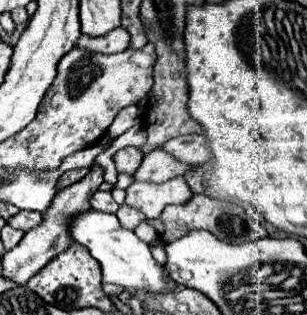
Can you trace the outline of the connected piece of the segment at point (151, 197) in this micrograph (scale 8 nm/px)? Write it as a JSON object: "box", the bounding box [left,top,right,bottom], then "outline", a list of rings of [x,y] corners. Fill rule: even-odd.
{"box":[126,177,192,219],"outline":[[[174,177],[166,183],[138,183],[134,181],[126,189],[126,205],[142,211],[148,219],[156,219],[170,203],[190,201],[192,191],[184,177]]]}

